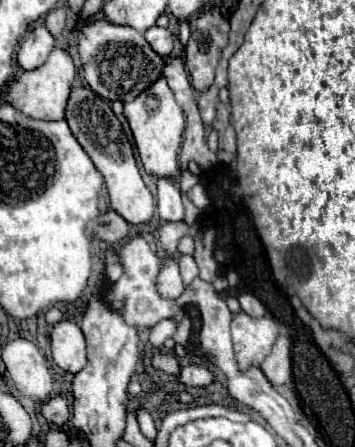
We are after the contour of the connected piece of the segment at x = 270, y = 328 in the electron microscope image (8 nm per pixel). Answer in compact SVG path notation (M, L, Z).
M241 311L232 319L234 353L242 367L260 365L272 351L278 336L276 319L267 314L262 319L251 318Z

